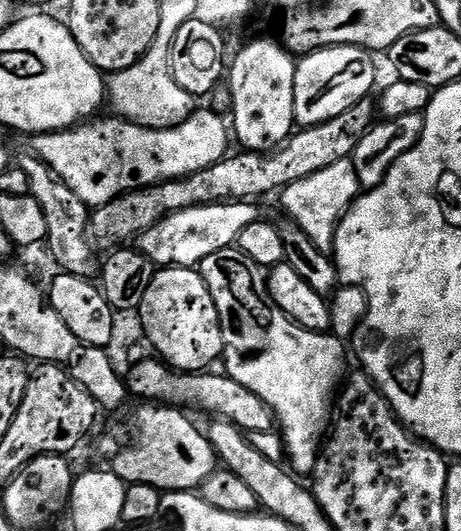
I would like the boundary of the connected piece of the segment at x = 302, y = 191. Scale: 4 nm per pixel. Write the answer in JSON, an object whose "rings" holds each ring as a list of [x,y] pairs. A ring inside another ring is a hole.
{"rings":[[[353,159],[336,162],[317,174],[299,179],[284,190],[289,216],[301,225],[303,232],[315,243],[318,250],[330,254],[335,247],[336,229],[344,213],[359,197],[362,185]]]}

